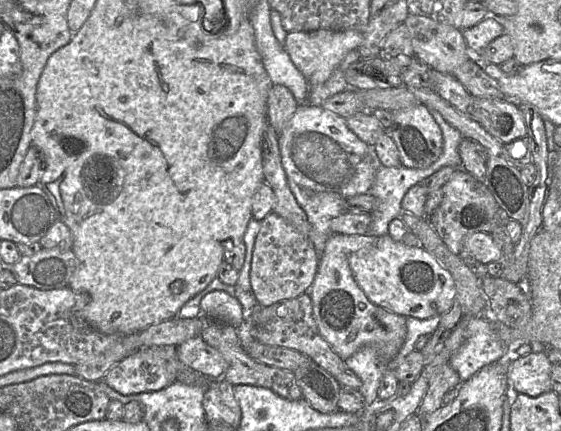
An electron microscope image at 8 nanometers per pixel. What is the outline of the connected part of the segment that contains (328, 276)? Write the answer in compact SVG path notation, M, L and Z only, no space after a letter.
M333 234L319 256L318 269L309 290L319 332L343 360L364 346L372 346L384 361L391 362L406 339L406 317L372 303L358 286L349 265L348 256L368 246L376 238L369 235Z

